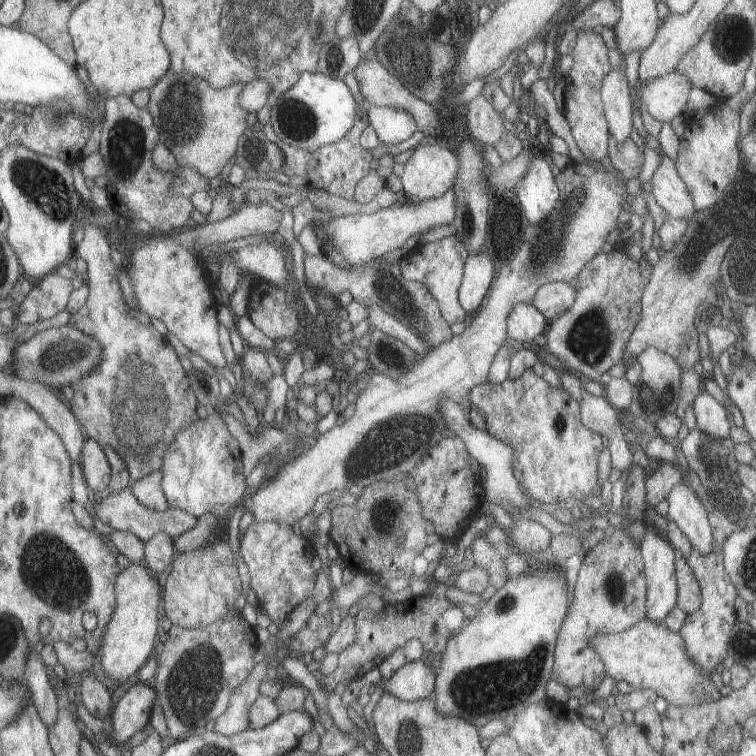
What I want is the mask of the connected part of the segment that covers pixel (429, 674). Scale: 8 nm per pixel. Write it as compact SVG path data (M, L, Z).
M417 660L405 664L389 680L385 680L385 690L401 700L417 702L433 698L435 682L437 670L433 670L433 666L429 666L425 660Z

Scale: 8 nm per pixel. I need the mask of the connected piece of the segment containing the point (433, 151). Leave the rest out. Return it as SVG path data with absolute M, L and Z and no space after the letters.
M439 140L421 142L403 168L403 174L401 174L403 192L401 194L407 200L419 200L419 202L441 198L443 194L447 194L453 188L455 178L459 174L457 170L459 170L459 160L457 160L455 152L447 150L447 146L439 144Z

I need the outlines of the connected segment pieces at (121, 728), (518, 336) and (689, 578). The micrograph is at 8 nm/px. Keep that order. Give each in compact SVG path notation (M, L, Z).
M143 682L133 686L117 704L117 710L113 714L115 730L111 740L127 742L139 730L147 730L157 702L159 702L159 690L155 688L153 682Z
M515 304L507 318L507 338L513 346L527 346L543 332L545 316L531 304Z
M679 554L675 562L675 576L677 576L677 586L679 586L679 596L677 596L677 606L685 614L693 614L701 606L701 592L695 574L689 568L689 562Z

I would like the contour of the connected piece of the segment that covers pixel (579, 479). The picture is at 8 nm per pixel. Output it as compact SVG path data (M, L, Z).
M527 368L519 378L501 384L483 382L471 388L467 406L485 416L487 432L509 444L513 450L513 474L523 492L541 504L563 504L567 498L583 502L585 496L599 496L597 458L605 448L605 438L591 432L579 420L579 400L561 386L551 386L545 378Z

